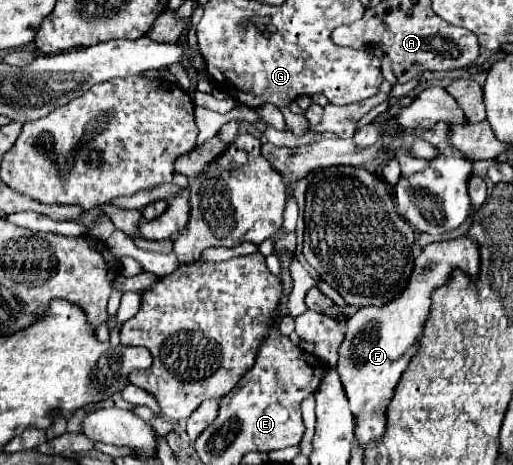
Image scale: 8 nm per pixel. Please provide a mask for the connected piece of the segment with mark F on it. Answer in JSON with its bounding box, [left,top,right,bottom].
[336,237,480,447]

